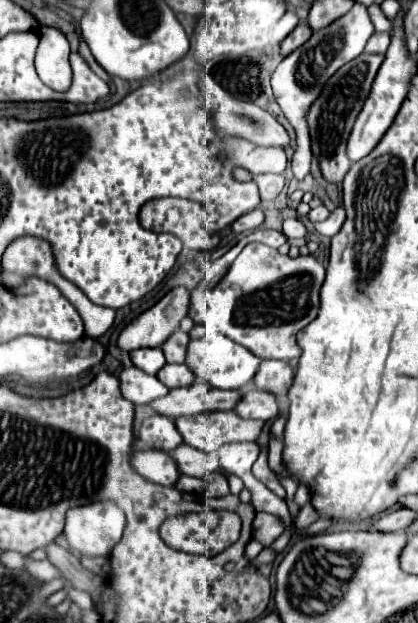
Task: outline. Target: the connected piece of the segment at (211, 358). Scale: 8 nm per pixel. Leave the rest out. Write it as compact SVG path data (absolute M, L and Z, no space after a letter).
M206 335L202 339L192 339L188 343L188 351L186 351L186 365L190 367L190 371L206 381L208 385L216 387L216 389L242 389L246 387L252 377L258 371L260 365L260 357L256 357L254 353L250 353L248 349L244 349L242 345L236 345L234 341L230 341L224 335Z

